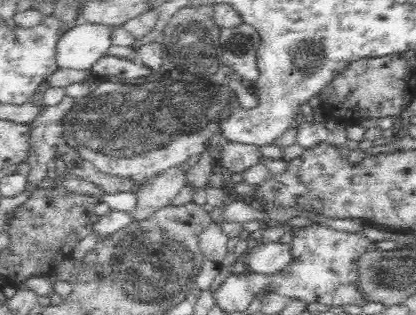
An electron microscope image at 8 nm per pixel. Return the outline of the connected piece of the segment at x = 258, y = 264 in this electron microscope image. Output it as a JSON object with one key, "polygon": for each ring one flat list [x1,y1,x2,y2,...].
{"polygon":[[279,240,250,243,245,252,249,263,247,272,257,275,275,275,292,260,291,245,283,244]]}

